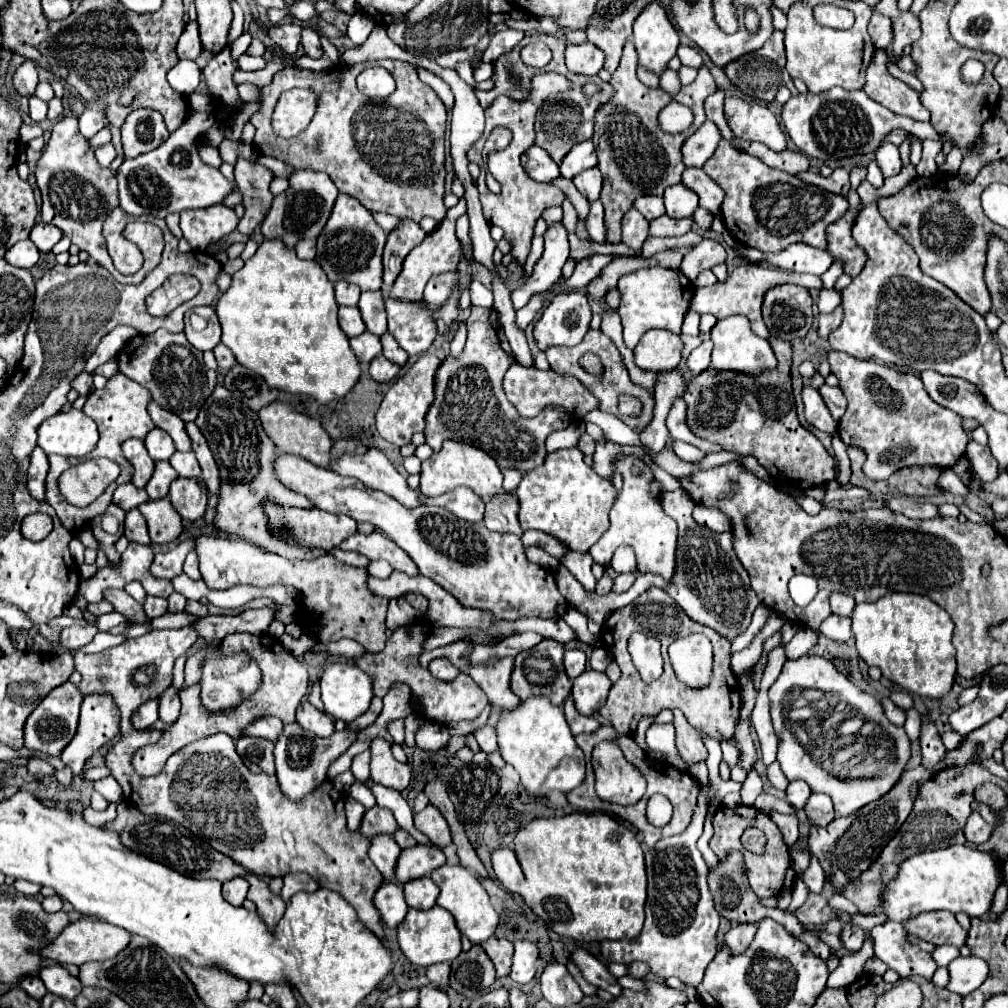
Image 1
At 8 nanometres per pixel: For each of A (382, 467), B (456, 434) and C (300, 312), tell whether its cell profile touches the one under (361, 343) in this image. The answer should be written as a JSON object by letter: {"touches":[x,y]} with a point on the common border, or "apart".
{"A":"apart","B":"apart","C":{"touches":[355,353]}}

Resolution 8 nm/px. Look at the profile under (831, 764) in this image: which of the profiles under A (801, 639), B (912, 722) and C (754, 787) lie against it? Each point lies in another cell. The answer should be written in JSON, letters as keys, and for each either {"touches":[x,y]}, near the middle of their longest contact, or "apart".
{"A":{"touches":[797,658]},"B":{"touches":[906,733]},"C":"apart"}

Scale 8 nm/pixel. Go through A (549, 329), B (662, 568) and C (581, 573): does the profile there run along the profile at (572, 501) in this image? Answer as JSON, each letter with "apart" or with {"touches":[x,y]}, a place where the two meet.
{"A":"apart","B":{"touches":[608,525]},"C":{"touches":[578,551]}}

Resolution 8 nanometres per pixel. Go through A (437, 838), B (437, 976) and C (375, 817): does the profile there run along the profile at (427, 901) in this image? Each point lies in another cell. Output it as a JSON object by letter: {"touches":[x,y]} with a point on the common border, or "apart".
{"A":"apart","B":"apart","C":"apart"}

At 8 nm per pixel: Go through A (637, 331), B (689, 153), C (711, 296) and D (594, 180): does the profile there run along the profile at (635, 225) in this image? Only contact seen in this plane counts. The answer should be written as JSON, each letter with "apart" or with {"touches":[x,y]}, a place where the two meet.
{"A":"apart","B":"apart","C":"apart","D":"apart"}

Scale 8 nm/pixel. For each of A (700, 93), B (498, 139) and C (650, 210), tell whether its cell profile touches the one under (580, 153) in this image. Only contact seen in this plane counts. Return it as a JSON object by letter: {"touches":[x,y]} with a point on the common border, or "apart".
{"A":{"touches":[595,152]},"B":"apart","C":"apart"}

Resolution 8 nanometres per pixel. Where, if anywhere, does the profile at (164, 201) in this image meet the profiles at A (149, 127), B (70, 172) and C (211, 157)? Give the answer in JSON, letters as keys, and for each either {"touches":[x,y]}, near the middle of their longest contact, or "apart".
{"A":{"touches":[150,150]},"B":{"touches":[117,188]},"C":{"touches":[205,162]}}

